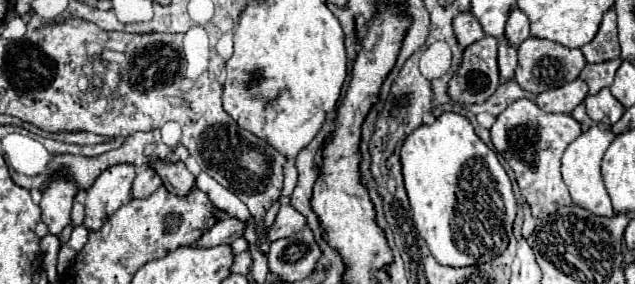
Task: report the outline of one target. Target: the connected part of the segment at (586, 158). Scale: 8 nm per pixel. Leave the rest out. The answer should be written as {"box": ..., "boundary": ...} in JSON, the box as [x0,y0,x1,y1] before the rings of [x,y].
{"box":[562,126,614,218],"boundary":[[[592,126],[588,132],[580,134],[564,152],[562,156],[562,178],[570,190],[572,202],[592,214],[598,216],[606,216],[612,218],[614,210],[612,210],[612,202],[610,196],[604,188],[602,182],[602,174],[600,174],[600,164],[602,164],[602,156],[606,152],[606,148],[610,146],[610,142],[614,140],[614,132],[610,128],[602,128],[602,126]]]}

